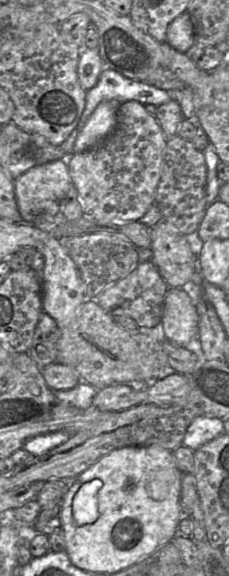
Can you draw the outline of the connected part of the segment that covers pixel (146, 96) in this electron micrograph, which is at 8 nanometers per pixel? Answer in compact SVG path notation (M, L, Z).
M104 69L97 84L86 93L86 104L78 125L59 147L67 156L74 153L74 144L78 134L101 102L115 101L120 104L135 100L144 105L152 104L158 107L171 99L169 91L146 82L126 78L114 70Z

